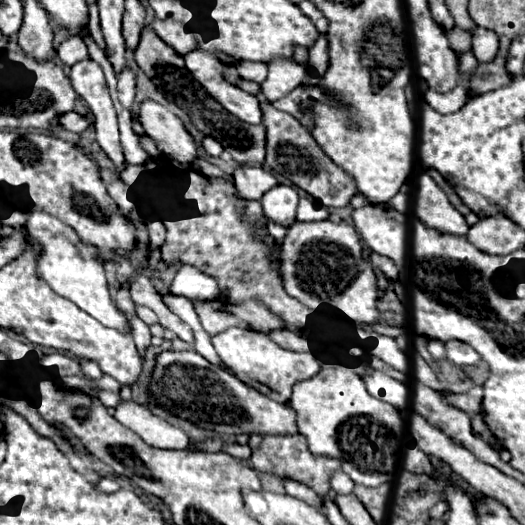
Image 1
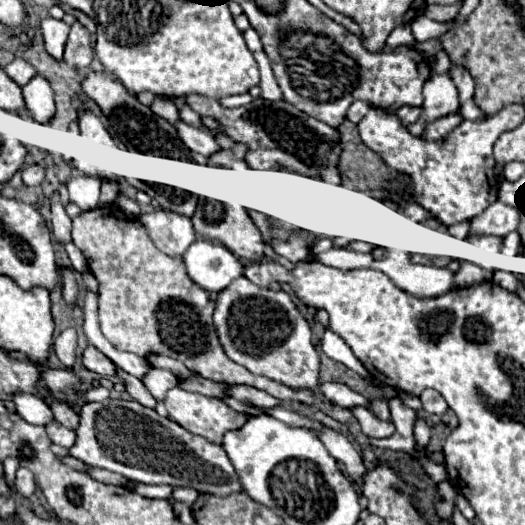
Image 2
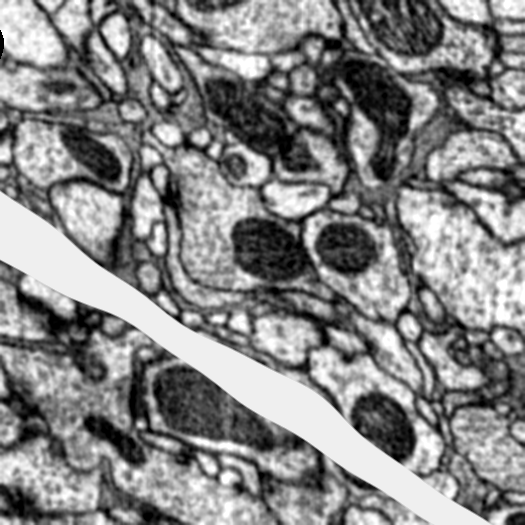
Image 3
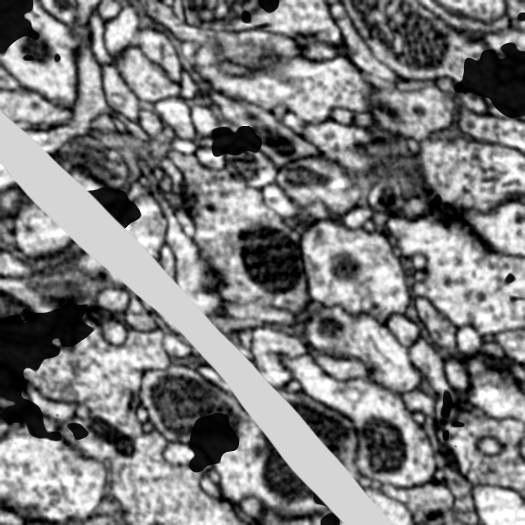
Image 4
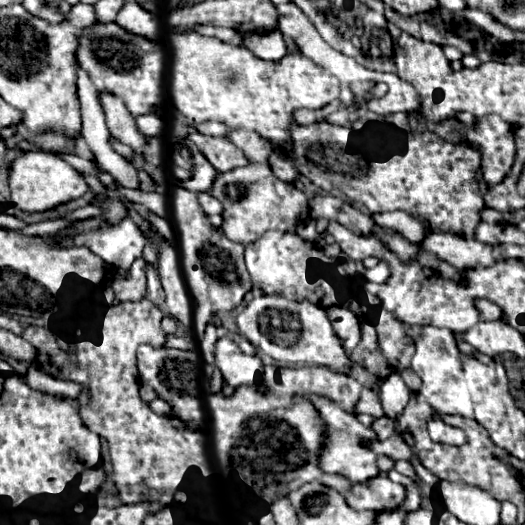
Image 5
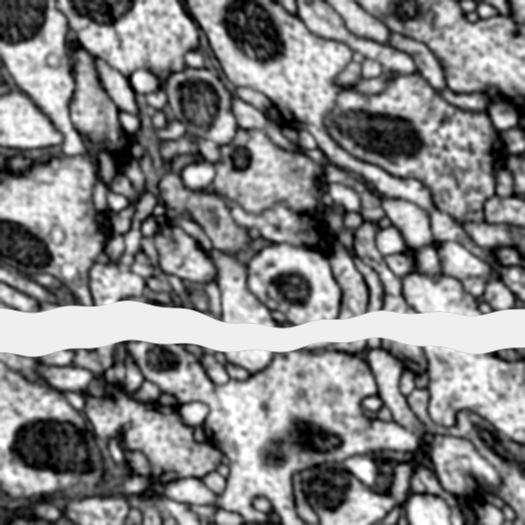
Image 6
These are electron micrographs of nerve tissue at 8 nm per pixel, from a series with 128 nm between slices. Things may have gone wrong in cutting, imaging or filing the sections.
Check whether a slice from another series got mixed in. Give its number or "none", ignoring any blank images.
none

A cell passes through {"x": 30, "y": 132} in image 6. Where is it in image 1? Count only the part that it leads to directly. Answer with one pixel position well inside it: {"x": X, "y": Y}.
{"x": 71, "y": 268}

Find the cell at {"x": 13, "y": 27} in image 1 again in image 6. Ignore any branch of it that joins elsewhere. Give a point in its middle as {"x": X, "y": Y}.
{"x": 127, "y": 15}

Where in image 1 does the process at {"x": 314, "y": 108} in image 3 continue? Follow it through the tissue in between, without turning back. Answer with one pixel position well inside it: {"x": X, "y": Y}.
{"x": 206, "y": 68}

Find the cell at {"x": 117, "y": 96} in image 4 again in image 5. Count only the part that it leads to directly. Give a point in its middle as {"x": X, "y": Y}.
{"x": 123, "y": 127}

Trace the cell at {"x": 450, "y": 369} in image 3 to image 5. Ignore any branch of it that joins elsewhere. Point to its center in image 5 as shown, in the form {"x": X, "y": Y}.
{"x": 368, "y": 353}

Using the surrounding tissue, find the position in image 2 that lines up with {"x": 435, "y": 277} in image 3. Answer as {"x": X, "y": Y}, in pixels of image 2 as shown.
{"x": 354, "y": 338}

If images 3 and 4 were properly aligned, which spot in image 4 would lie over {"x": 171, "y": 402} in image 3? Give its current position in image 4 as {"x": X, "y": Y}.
{"x": 166, "y": 409}

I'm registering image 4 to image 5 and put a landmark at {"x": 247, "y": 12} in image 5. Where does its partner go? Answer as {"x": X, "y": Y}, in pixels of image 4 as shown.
{"x": 304, "y": 10}

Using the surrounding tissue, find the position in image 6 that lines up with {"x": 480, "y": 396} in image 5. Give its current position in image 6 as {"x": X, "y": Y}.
{"x": 485, "y": 392}

